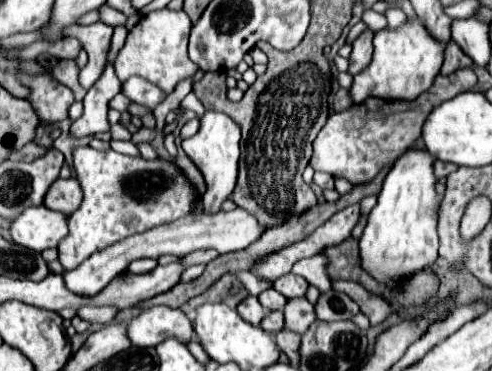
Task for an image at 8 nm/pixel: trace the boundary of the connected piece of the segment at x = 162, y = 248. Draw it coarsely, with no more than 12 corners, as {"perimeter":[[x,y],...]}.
{"perimeter":[[240,207],[188,215],[64,271],[94,297],[130,261],[246,249],[264,227]]}

